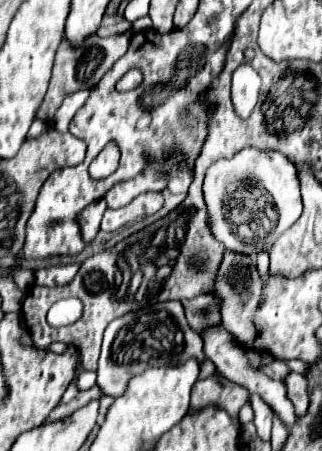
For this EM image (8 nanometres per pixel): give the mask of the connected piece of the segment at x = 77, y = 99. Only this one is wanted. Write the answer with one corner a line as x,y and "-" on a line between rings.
79,91
79,93
73,93
69,97
65,97
65,101
61,103
61,107
57,109
55,113
55,119
53,119
53,127
57,131
67,131
69,129
69,123
73,119
73,115
77,113
77,109
85,103
89,91

